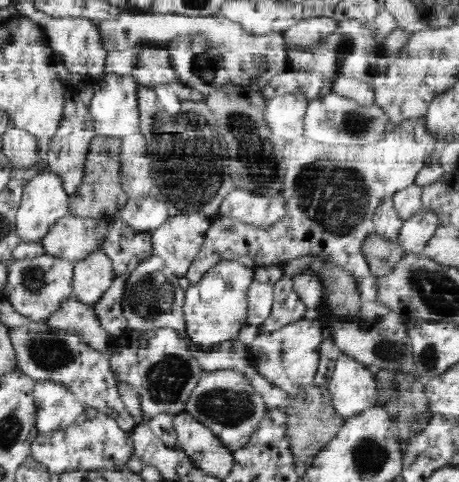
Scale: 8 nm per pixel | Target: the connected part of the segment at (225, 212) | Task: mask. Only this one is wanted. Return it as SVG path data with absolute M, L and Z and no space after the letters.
M237 188L227 193L217 216L236 219L254 228L267 228L282 219L285 213L282 195L257 196Z

